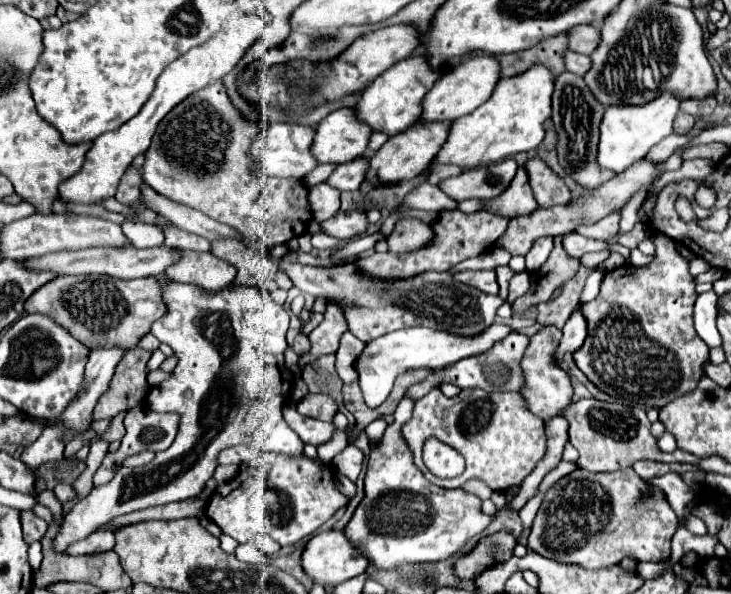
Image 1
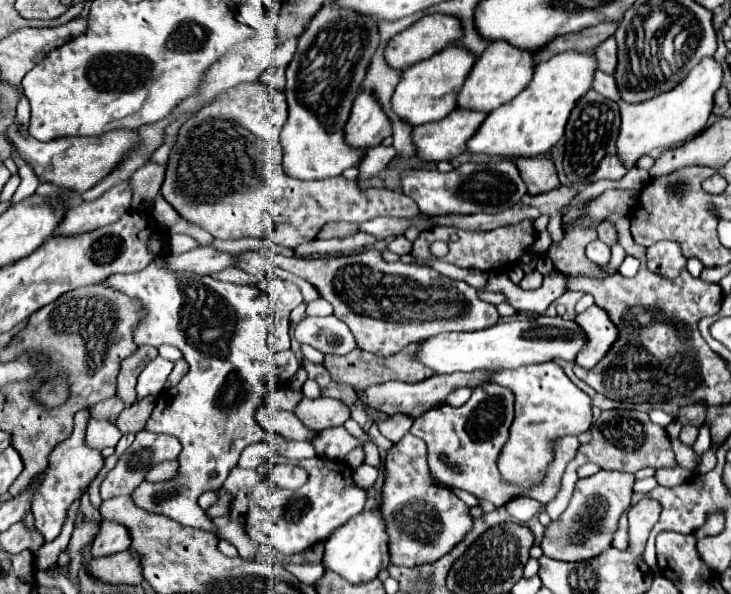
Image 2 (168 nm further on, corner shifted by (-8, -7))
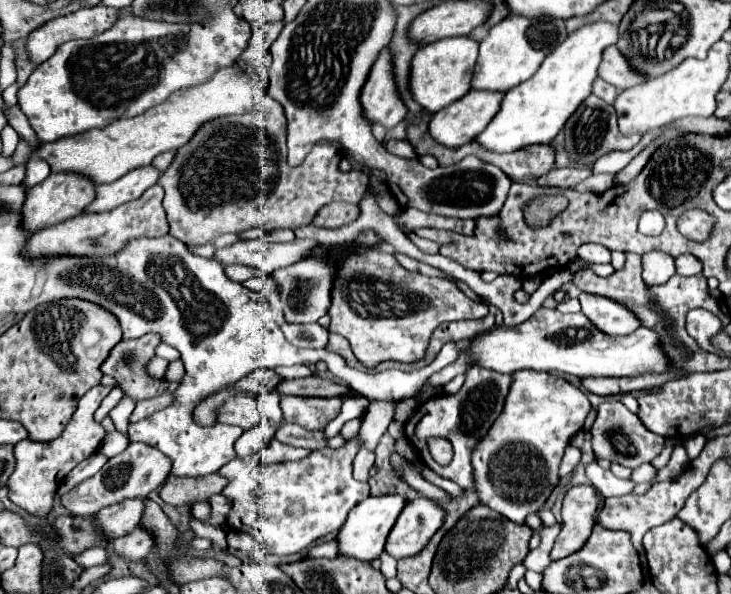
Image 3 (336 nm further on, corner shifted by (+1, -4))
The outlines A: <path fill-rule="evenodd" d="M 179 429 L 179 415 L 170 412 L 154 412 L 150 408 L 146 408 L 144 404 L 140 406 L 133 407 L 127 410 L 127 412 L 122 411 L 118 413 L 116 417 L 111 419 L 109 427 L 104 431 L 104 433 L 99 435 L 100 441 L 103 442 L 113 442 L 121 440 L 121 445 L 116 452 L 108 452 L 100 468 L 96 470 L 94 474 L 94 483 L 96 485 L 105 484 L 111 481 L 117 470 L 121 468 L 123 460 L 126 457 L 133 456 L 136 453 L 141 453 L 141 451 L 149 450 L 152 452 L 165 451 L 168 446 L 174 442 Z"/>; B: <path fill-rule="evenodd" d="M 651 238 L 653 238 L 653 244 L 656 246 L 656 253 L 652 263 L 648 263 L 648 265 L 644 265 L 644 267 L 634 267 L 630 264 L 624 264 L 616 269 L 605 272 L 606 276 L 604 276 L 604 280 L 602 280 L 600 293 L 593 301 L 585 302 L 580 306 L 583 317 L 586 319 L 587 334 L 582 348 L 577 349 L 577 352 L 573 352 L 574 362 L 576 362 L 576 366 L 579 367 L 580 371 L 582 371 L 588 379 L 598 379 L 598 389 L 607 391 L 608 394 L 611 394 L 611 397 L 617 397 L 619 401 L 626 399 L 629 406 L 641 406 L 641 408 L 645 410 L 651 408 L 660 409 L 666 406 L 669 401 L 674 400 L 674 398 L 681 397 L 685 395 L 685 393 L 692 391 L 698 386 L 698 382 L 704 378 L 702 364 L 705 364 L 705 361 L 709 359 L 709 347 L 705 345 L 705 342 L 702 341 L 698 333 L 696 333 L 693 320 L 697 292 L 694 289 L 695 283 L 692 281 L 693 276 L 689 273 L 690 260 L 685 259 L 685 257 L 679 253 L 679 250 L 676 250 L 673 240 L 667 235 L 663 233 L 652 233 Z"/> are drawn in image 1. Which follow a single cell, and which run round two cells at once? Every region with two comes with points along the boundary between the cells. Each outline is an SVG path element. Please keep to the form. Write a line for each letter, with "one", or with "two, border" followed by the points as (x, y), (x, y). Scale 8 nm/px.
A: two, border (125, 412), (122, 419), (124, 434), (121, 439)
B: one

